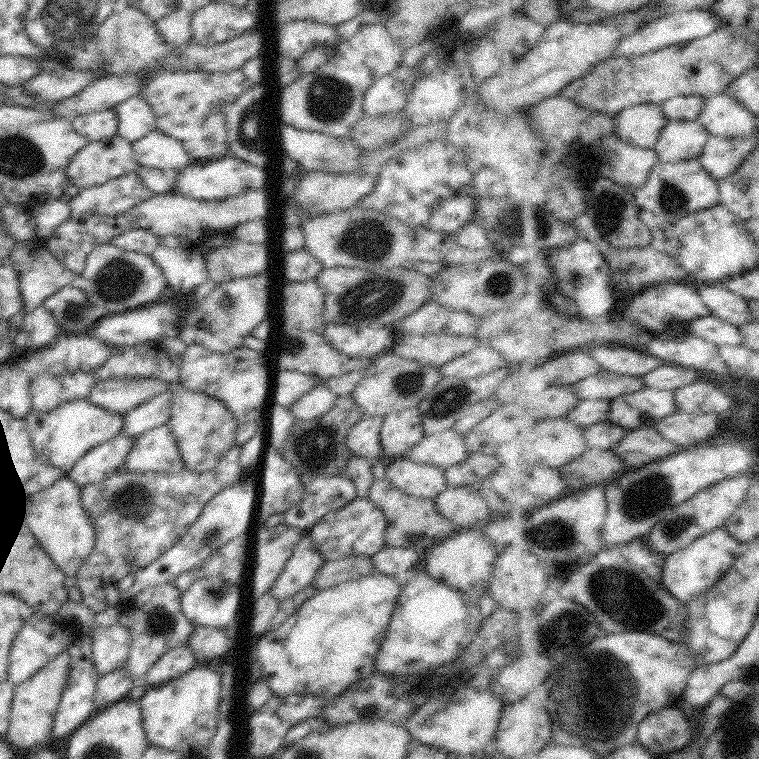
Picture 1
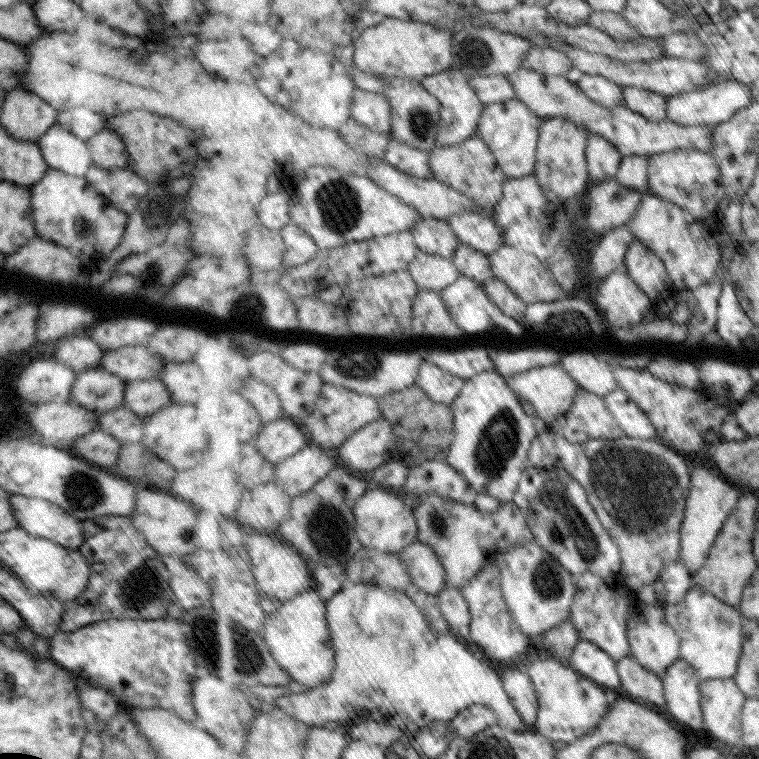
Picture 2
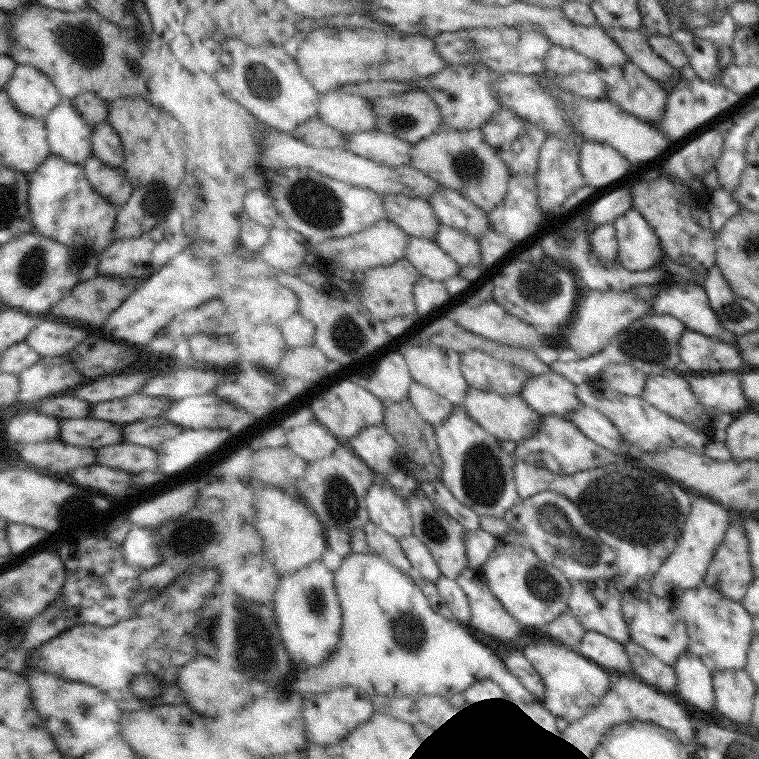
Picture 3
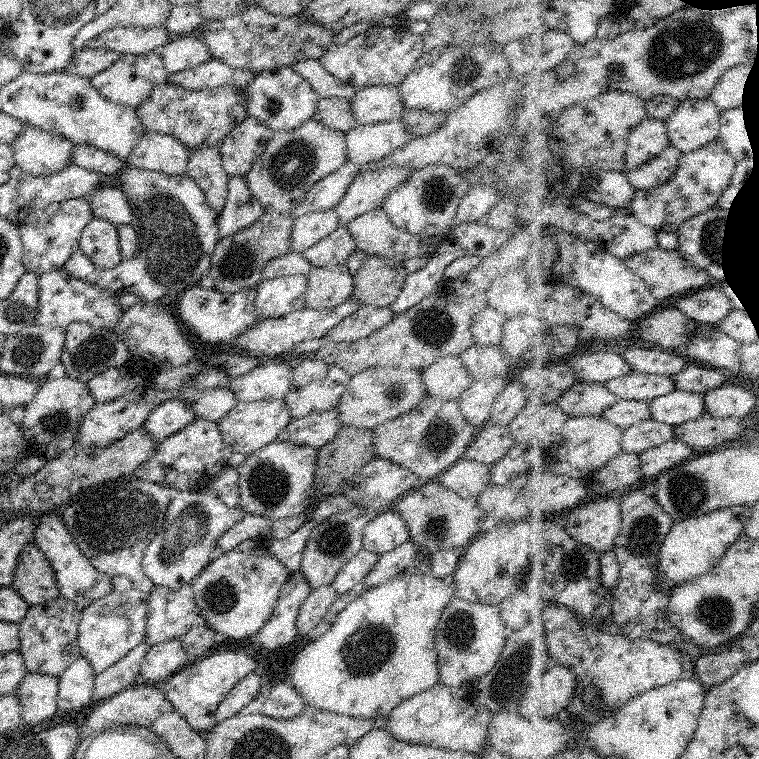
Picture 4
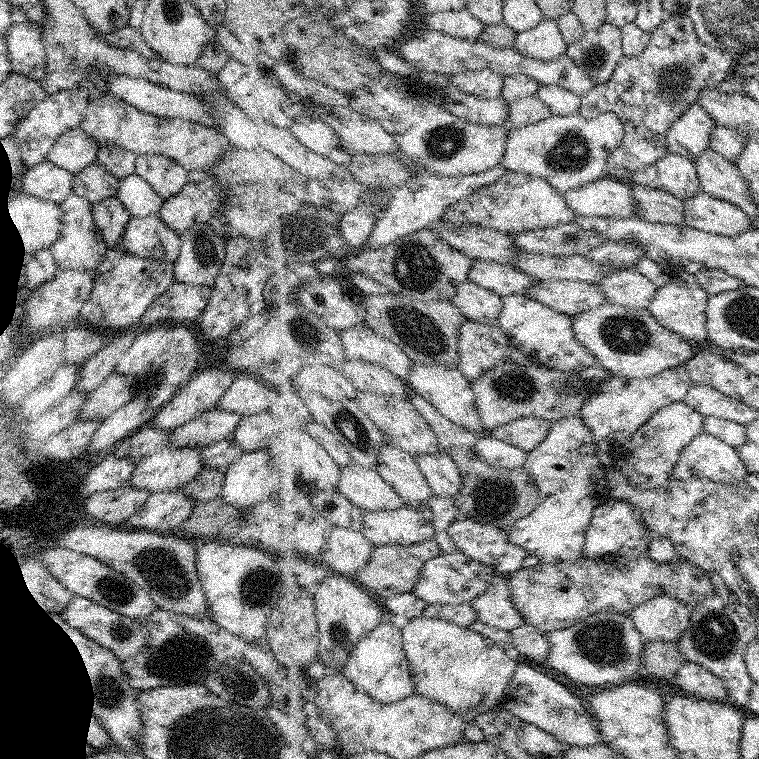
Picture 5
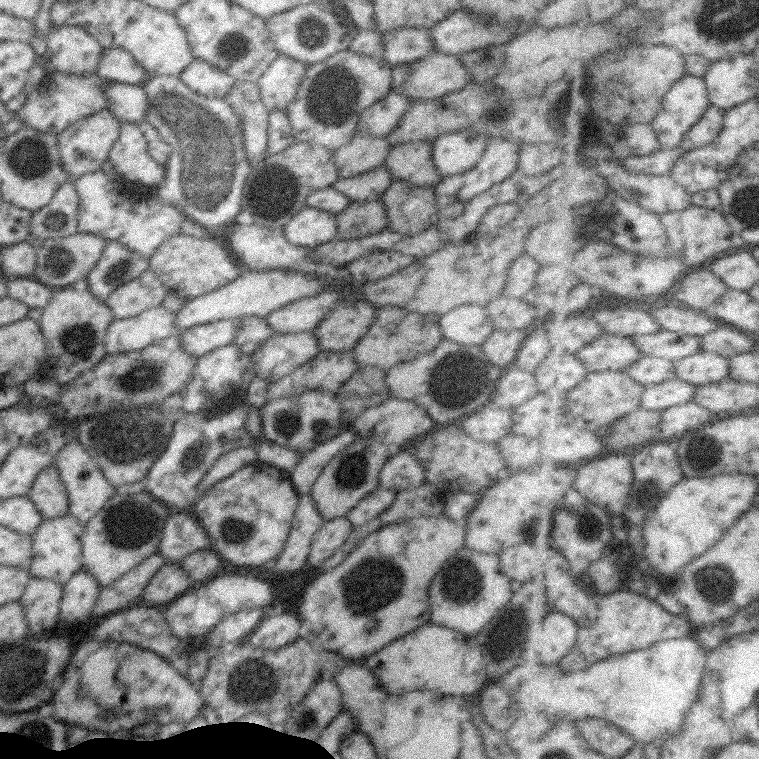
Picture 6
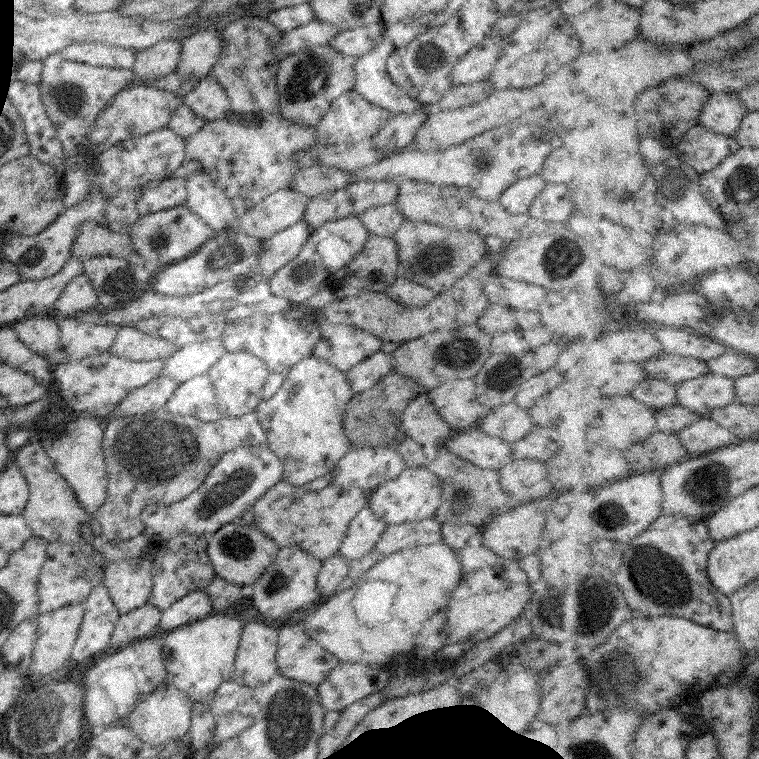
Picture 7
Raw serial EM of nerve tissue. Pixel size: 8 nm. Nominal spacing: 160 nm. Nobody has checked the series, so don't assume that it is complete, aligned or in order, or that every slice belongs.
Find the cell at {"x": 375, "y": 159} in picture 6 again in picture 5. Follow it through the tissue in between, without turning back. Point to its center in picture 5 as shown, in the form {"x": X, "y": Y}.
{"x": 571, "y": 298}

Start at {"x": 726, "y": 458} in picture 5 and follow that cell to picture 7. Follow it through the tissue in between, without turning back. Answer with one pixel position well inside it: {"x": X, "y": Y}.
{"x": 194, "y": 399}

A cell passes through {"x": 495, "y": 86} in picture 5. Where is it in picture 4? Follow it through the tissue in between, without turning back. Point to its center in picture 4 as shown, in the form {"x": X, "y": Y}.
{"x": 380, "y": 57}

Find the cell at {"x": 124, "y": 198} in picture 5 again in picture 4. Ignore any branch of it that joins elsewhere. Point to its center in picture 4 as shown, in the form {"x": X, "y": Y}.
{"x": 698, "y": 123}

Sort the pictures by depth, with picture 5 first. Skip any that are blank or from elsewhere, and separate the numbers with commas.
5, 1, 7, 2, 3, 4, 6

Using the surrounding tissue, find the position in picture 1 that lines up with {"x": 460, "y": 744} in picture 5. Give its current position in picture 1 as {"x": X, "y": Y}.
{"x": 315, "y": 720}

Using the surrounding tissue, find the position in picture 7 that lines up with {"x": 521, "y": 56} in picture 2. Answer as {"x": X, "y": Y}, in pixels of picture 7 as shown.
{"x": 306, "y": 12}

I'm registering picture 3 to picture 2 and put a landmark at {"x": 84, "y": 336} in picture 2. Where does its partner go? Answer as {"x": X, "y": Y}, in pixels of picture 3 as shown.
{"x": 71, "y": 397}

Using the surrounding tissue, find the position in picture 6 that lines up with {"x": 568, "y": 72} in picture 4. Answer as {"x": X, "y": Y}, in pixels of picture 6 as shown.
{"x": 614, "y": 27}

